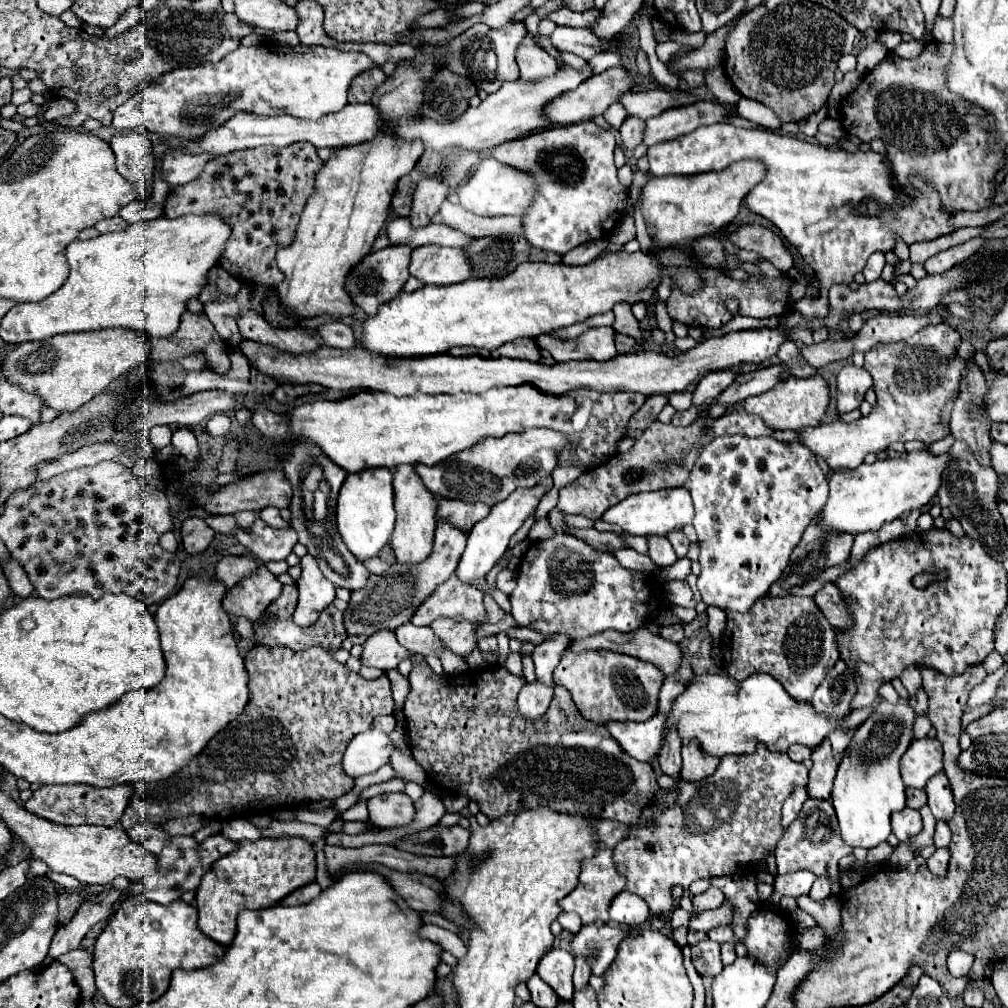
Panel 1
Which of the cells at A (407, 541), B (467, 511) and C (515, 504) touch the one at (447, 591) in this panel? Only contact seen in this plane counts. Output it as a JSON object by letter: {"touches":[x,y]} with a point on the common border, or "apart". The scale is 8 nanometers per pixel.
{"A":"apart","B":"apart","C":{"touches":[460,579]}}

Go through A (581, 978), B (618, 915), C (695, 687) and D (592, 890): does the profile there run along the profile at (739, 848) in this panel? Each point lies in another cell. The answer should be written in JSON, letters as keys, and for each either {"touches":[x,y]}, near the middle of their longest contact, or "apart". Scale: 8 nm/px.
{"A":"apart","B":{"touches":[641,899]},"C":{"touches":[755,750]},"D":{"touches":[617,870]}}

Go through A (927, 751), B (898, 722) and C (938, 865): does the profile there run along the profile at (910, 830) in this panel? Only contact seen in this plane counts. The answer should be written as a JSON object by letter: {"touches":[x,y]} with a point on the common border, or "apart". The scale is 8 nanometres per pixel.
{"A":"apart","B":{"touches":[890,818]},"C":"apart"}

